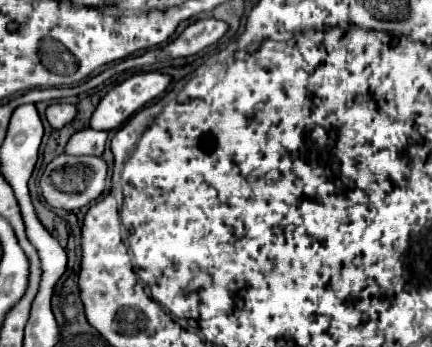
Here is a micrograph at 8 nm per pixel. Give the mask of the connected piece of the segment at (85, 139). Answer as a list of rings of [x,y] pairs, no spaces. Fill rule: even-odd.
[[[82,129],[72,135],[72,139],[66,145],[68,155],[102,155],[106,149],[106,131],[94,131],[94,129]]]

